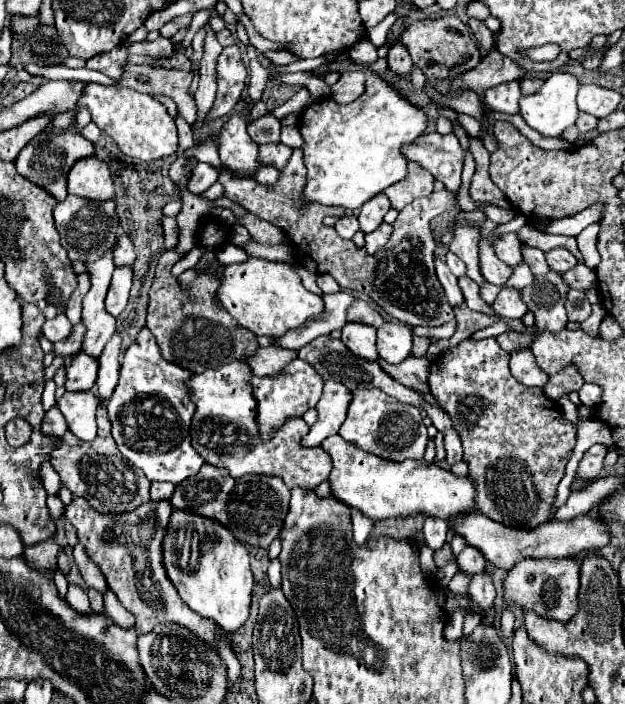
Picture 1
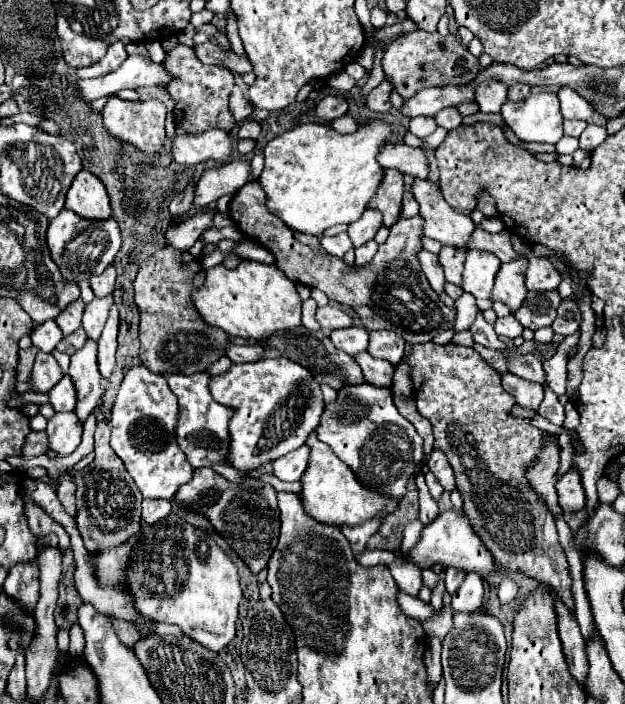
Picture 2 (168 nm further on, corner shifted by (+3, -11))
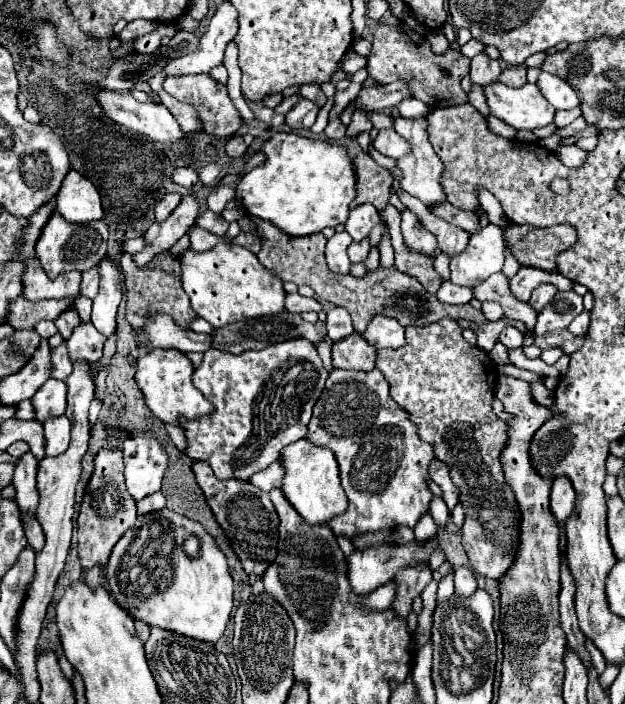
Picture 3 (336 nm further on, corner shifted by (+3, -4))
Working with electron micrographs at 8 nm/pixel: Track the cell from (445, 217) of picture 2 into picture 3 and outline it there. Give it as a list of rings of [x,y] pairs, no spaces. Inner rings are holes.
[[[400,116],[400,118],[396,118],[396,122],[394,122],[394,130],[396,130],[402,138],[406,138],[406,142],[408,142],[410,148],[412,148],[412,152],[410,152],[408,156],[404,156],[404,158],[398,160],[398,168],[400,168],[402,174],[404,174],[400,186],[402,186],[408,194],[412,194],[412,196],[416,196],[420,202],[424,202],[428,208],[434,208],[436,204],[448,202],[448,200],[446,200],[446,192],[444,192],[444,188],[442,188],[442,184],[440,184],[440,176],[442,176],[442,172],[444,172],[444,164],[442,164],[442,160],[438,160],[438,154],[432,150],[430,142],[428,142],[426,120],[424,120],[424,118],[420,118],[420,120],[406,120],[406,118]]]

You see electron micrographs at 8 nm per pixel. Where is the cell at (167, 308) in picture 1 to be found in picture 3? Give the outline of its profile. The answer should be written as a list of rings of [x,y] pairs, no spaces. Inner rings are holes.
[[[170,250],[158,252],[144,268],[136,268],[136,262],[132,260],[132,254],[124,254],[120,260],[122,272],[126,276],[126,288],[128,288],[128,304],[126,304],[126,318],[130,326],[140,332],[144,322],[150,318],[150,314],[168,314],[178,326],[190,328],[192,320],[196,318],[196,312],[192,312],[192,306],[188,304],[188,296],[182,292],[180,284],[180,258],[174,256]]]

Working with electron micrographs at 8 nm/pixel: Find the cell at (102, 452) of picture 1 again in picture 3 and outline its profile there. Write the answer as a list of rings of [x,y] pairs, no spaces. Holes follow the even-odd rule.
[[[118,448],[98,450],[94,458],[94,472],[86,486],[86,494],[78,514],[78,556],[82,568],[86,570],[94,564],[106,564],[116,540],[120,540],[120,536],[124,536],[124,532],[132,528],[136,516],[138,516],[136,500],[132,500],[132,496],[128,496],[128,490],[124,488],[122,450]]]

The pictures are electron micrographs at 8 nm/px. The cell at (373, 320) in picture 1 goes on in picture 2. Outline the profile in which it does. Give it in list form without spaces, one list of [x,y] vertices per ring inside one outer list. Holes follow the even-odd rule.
[[[332,305],[318,307],[316,309],[316,321],[320,323],[322,329],[330,329],[330,331],[352,325],[352,319],[344,311],[340,311],[338,307],[332,307]]]

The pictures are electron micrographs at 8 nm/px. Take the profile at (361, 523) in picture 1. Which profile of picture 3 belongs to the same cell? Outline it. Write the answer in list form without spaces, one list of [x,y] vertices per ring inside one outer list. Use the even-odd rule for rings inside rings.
[[[334,370],[314,406],[314,416],[308,424],[308,440],[332,448],[340,466],[342,486],[348,494],[346,514],[330,520],[334,534],[378,532],[400,524],[414,526],[428,510],[432,492],[426,480],[434,448],[420,440],[418,428],[392,400],[388,382],[380,370]]]

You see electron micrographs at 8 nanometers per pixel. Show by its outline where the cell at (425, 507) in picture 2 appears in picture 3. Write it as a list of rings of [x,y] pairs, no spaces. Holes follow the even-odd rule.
[[[424,514],[418,524],[414,526],[414,534],[416,534],[416,540],[418,542],[424,542],[428,538],[432,538],[436,534],[436,522],[432,518],[432,514]]]

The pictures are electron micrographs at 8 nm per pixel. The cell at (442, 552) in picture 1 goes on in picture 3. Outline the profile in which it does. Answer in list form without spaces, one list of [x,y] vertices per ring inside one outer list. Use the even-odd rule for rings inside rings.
[[[428,564],[404,568],[394,576],[394,582],[398,584],[398,594],[396,594],[392,608],[400,618],[408,616],[408,612],[412,608],[412,600],[424,590],[424,586],[430,580],[432,580],[432,570]]]

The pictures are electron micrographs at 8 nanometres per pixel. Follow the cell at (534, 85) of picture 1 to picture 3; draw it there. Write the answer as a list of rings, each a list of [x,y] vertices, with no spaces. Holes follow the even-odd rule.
[[[522,64],[522,66],[512,66],[512,68],[506,68],[502,74],[500,74],[500,78],[498,78],[498,82],[502,82],[502,84],[506,84],[506,86],[512,86],[512,88],[518,88],[518,86],[524,86],[526,84],[526,66]]]

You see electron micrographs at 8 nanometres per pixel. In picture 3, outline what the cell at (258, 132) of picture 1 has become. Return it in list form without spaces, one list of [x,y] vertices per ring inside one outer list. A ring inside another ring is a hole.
[[[232,136],[228,142],[226,142],[226,154],[232,156],[232,158],[240,158],[242,154],[246,152],[246,144],[242,140],[242,136]]]

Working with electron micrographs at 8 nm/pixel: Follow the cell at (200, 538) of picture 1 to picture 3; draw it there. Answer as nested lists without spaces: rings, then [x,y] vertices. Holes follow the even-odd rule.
[[[168,508],[138,516],[134,528],[112,550],[106,574],[116,604],[148,626],[216,644],[230,622],[234,580],[224,552],[200,522],[188,520]],[[188,536],[200,540],[200,554],[194,558],[184,552],[184,540]]]

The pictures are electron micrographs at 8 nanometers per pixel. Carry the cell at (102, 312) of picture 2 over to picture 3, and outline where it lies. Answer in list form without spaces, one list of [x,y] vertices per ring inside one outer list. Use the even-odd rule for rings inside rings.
[[[82,322],[80,326],[76,326],[72,336],[68,338],[68,352],[72,362],[76,360],[96,362],[102,356],[104,340],[106,338],[94,328],[92,322]]]

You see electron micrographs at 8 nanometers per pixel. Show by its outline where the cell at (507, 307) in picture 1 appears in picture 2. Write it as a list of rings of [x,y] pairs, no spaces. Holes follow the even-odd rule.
[[[508,315],[508,317],[502,317],[502,319],[496,319],[494,329],[496,329],[498,335],[502,335],[502,337],[510,337],[510,339],[520,337],[522,331],[524,331],[524,327],[520,327],[520,323],[516,321],[514,315]]]

